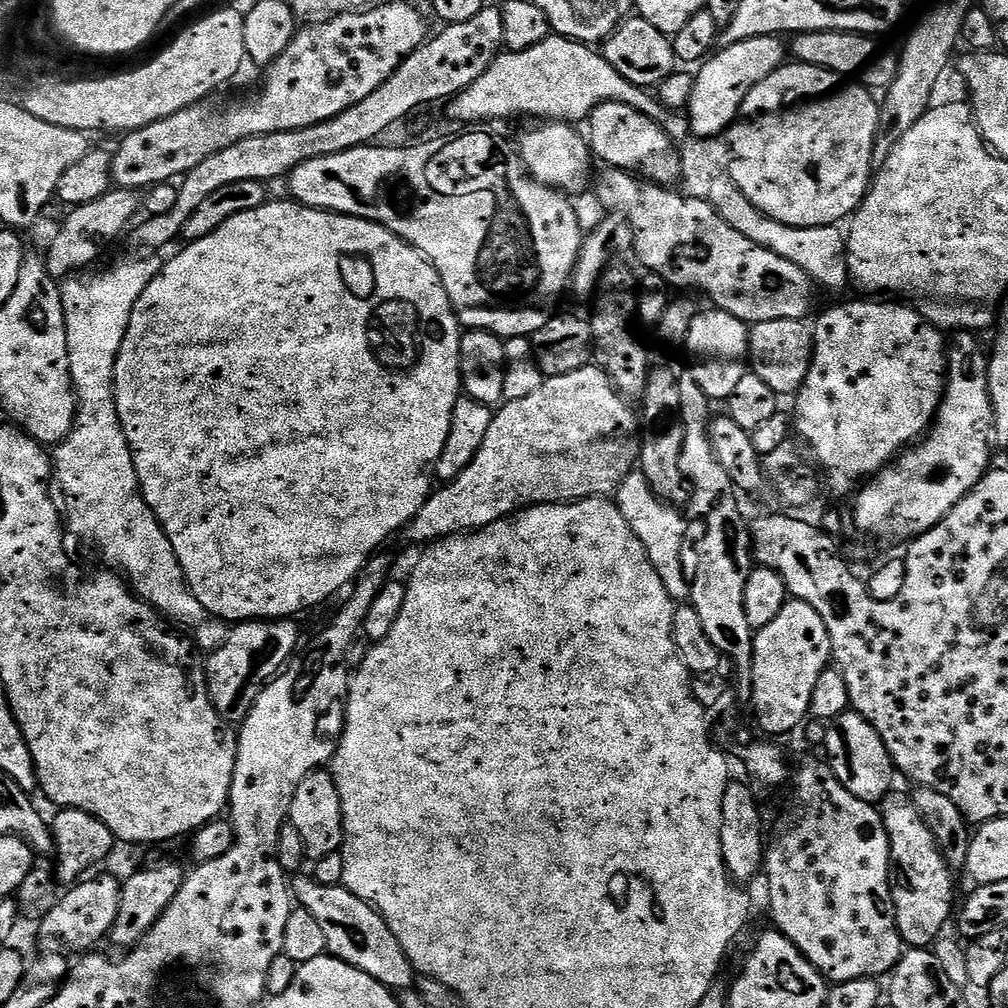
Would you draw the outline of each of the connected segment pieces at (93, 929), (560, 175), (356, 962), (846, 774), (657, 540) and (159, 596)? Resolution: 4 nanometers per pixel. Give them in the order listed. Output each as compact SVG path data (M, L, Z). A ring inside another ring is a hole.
M89 875L79 882L71 885L61 895L60 900L39 921L41 928L50 939L60 939L65 944L65 949L73 948L76 954L88 954L93 951L95 944L100 944L111 933L114 922L118 918L118 906L120 905L121 881L112 876ZM68 947L68 948L67 948Z
M540 122L535 126L537 128L522 133L520 144L518 143L518 155L523 160L528 175L565 194L582 191L588 175L589 180L593 175L594 156L589 141L585 137L583 140L573 125L563 122Z
M304 875L295 877L294 900L299 907L314 914L314 919L319 922L326 937L328 952L342 962L370 974L370 978L382 982L382 986L393 990L413 987L418 973L380 913L375 912L362 898L350 894L348 888L319 884L311 875Z
M851 710L844 712L836 720L827 725L823 751L828 752L826 763L834 770L838 782L854 794L854 798L862 798L867 804L883 801L893 791L892 776L894 765L878 730L866 722L858 713Z
M634 470L620 483L619 490L614 494L614 503L618 506L619 513L625 518L626 524L642 542L666 592L674 602L687 601L691 597L691 581L682 564L687 524L685 517L673 505L663 502L655 495L645 474L640 470Z
M140 255L144 256L124 256L113 268L104 268L101 272L92 270L87 274L76 274L60 284L66 318L66 346L70 350L70 374L72 384L76 387L76 425L72 427L72 433L63 442L55 445L54 480L55 483L56 480L60 483L60 488L64 491L62 508L66 513L67 531L71 535L73 532L74 535L89 540L100 551L101 558L108 563L105 565L123 574L132 591L140 599L151 604L157 612L185 629L186 627L196 628L195 643L201 653L207 654L222 646L222 642L226 642L229 621L211 616L202 606L202 602L194 598L190 586L184 581L178 554L174 554L174 546L170 546L170 538L166 538L158 518L150 510L150 506L144 501L144 496L140 492L132 447L126 442L126 434L118 418L116 359L122 350L126 330L130 326L130 314L138 298L142 298L142 290L150 286L150 282L160 273L162 267L161 257L156 257L159 255Z

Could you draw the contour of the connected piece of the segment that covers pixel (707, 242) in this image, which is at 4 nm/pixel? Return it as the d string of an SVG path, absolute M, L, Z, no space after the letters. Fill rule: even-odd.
M608 166L603 170L605 172L600 177L595 177L596 196L601 206L608 208L604 210L628 221L634 234L635 259L640 259L641 266L648 268L644 270L651 275L660 276L673 289L693 288L696 292L705 292L715 307L734 314L734 318L749 326L758 322L782 322L782 318L807 321L813 315L817 289L812 279L801 268L794 266L794 262L786 262L786 258L750 242L750 238L738 234L734 226L722 222L707 199L700 197L699 200L696 196L672 192L676 190L655 182L645 182L623 168Z

